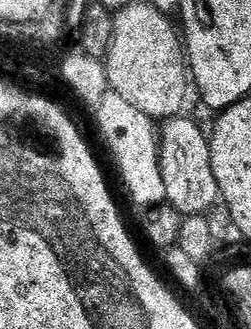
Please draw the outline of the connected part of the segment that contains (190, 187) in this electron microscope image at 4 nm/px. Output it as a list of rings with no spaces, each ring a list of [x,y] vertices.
[[[176,116],[169,119],[160,130],[159,162],[164,179],[167,203],[175,207],[185,217],[205,215],[221,194],[212,172],[209,137],[198,128],[197,124],[186,118]]]

